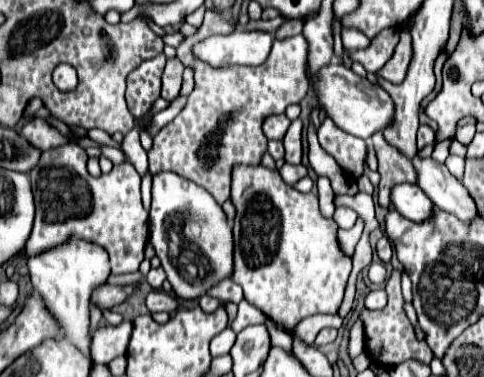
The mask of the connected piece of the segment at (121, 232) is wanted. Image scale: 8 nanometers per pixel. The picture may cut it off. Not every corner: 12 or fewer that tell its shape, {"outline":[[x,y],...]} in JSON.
{"outline":[[77,143],[29,171],[27,255],[67,235],[135,273],[149,237],[130,163],[91,177]]}

